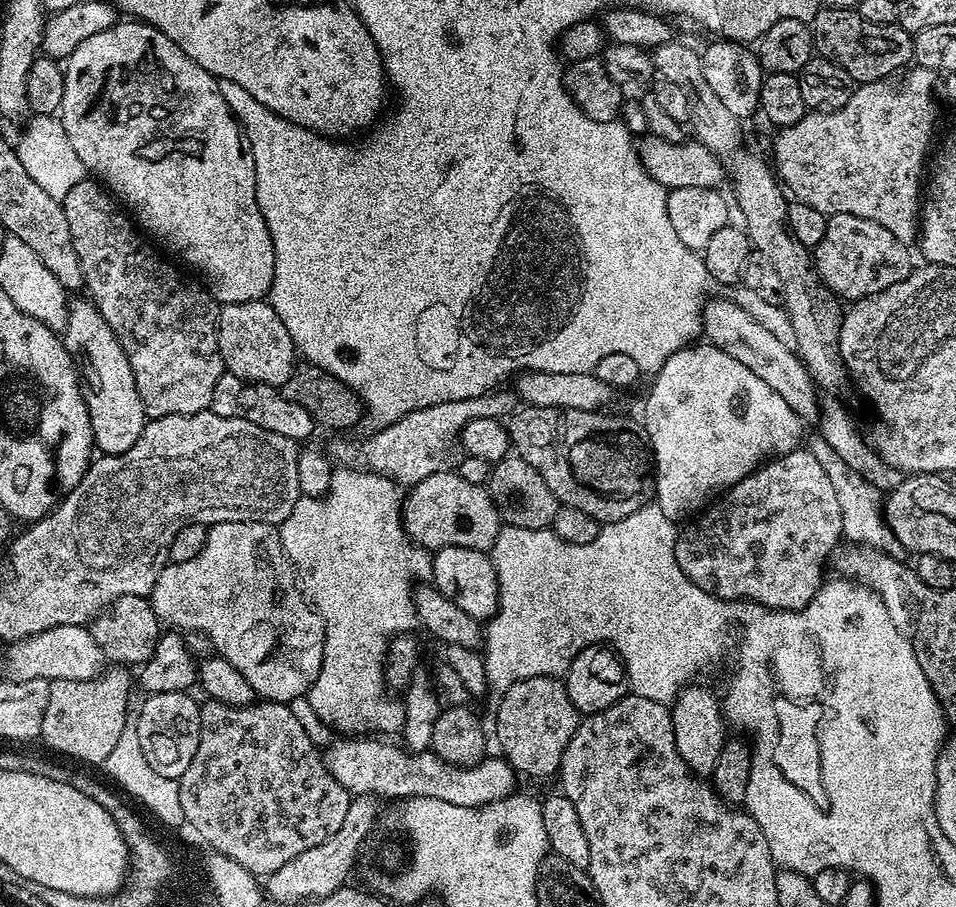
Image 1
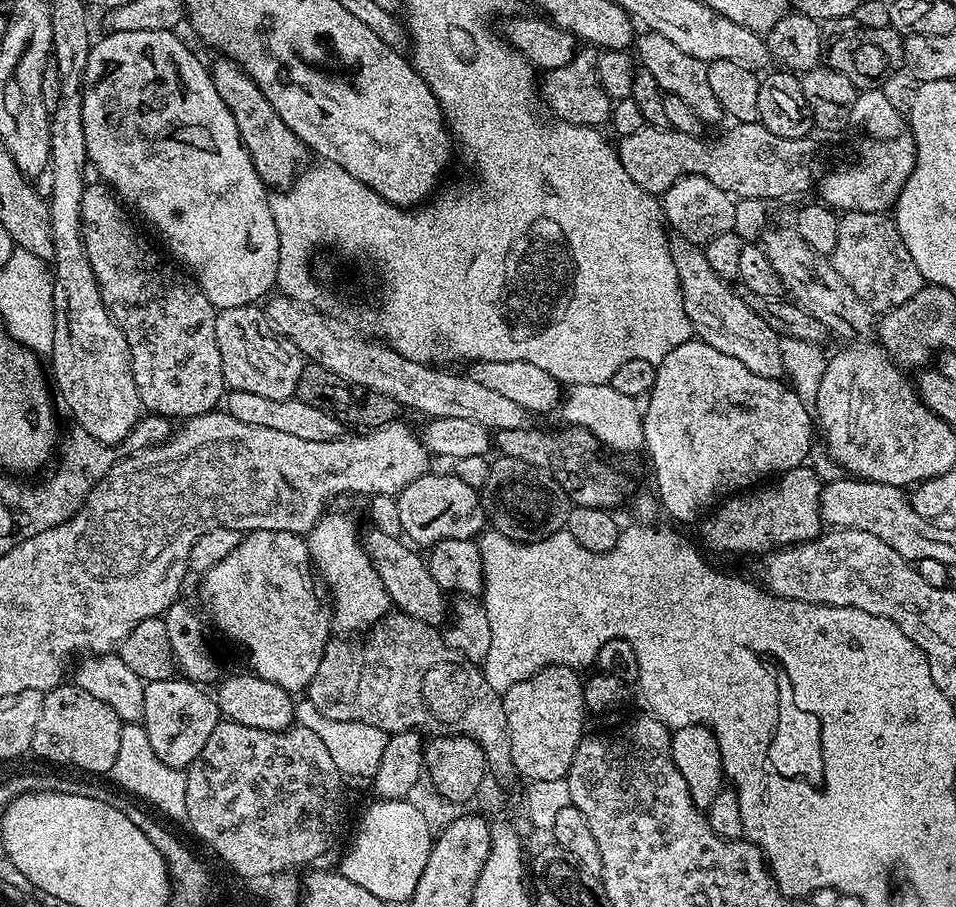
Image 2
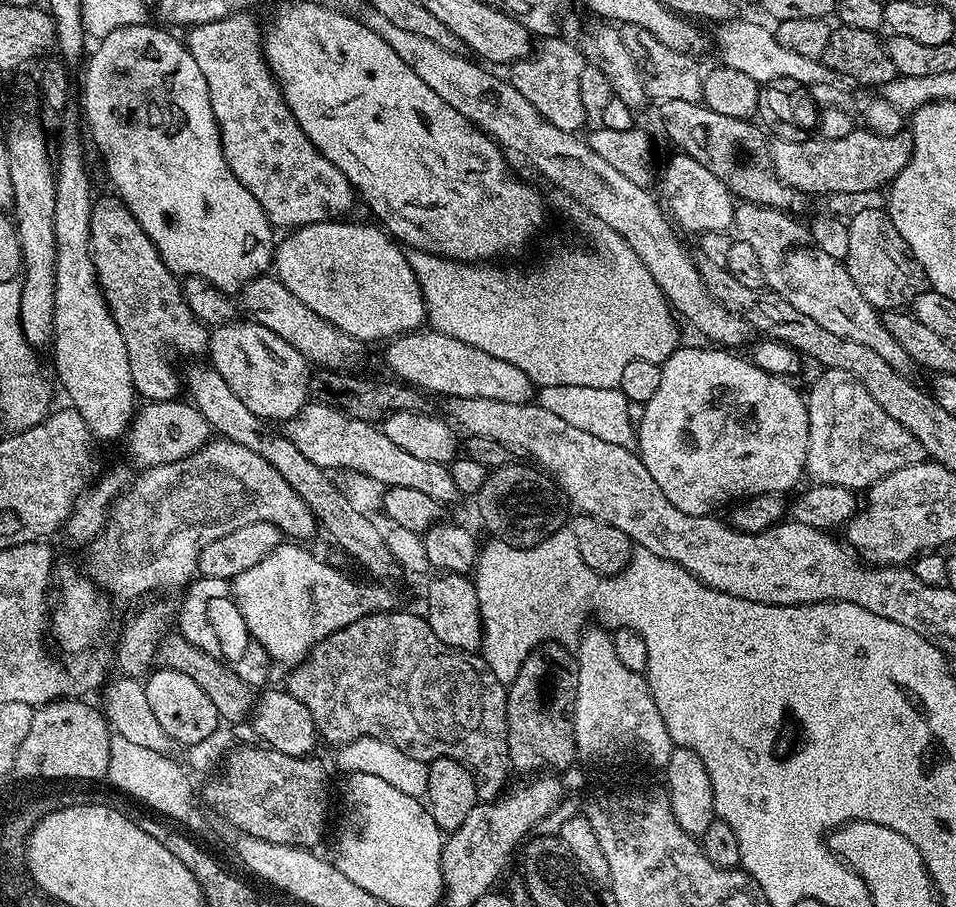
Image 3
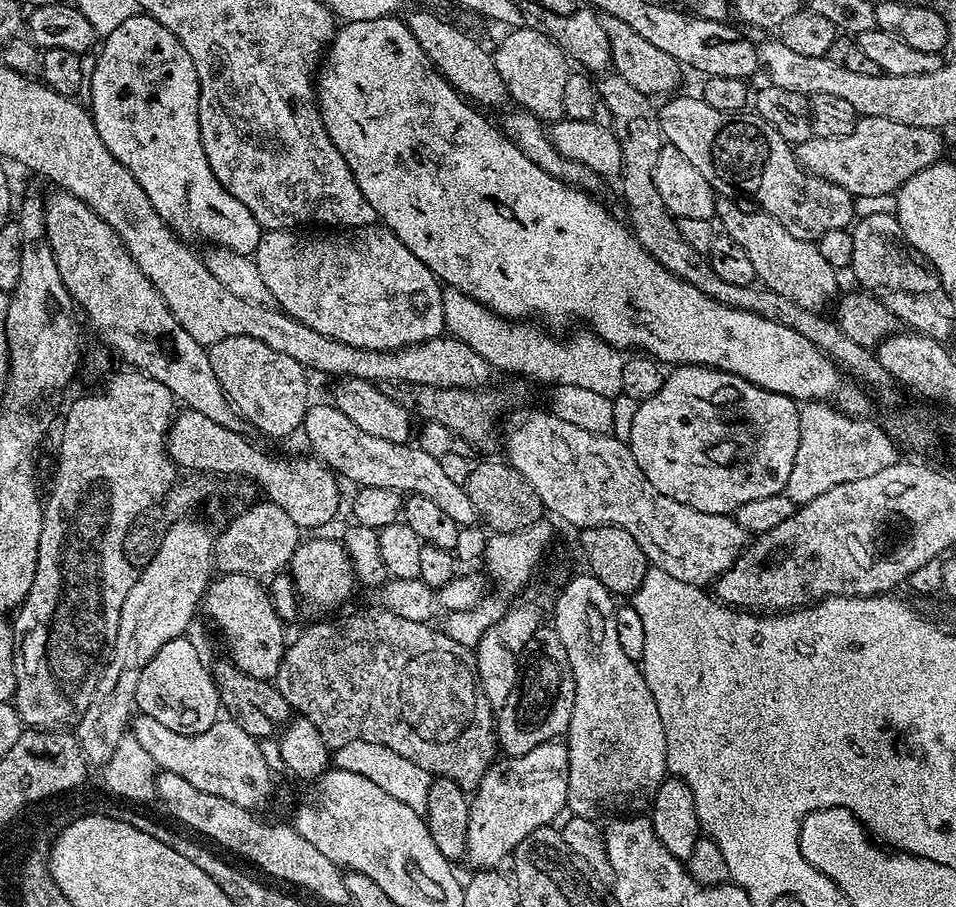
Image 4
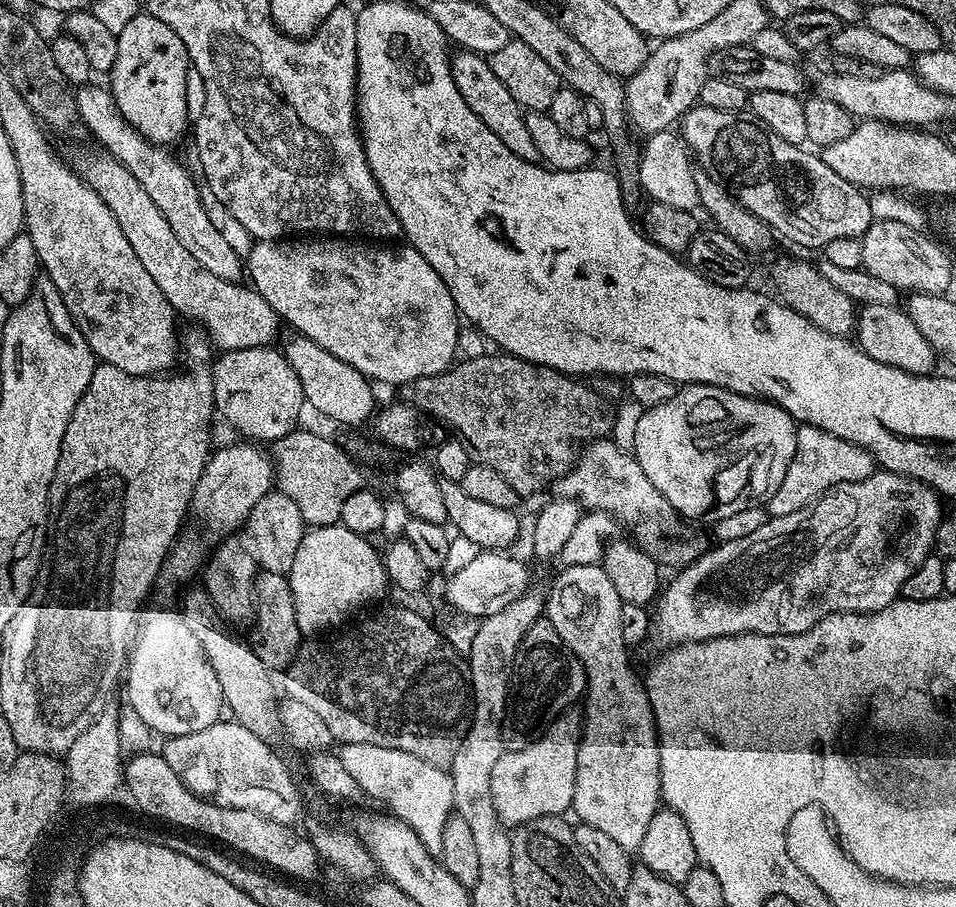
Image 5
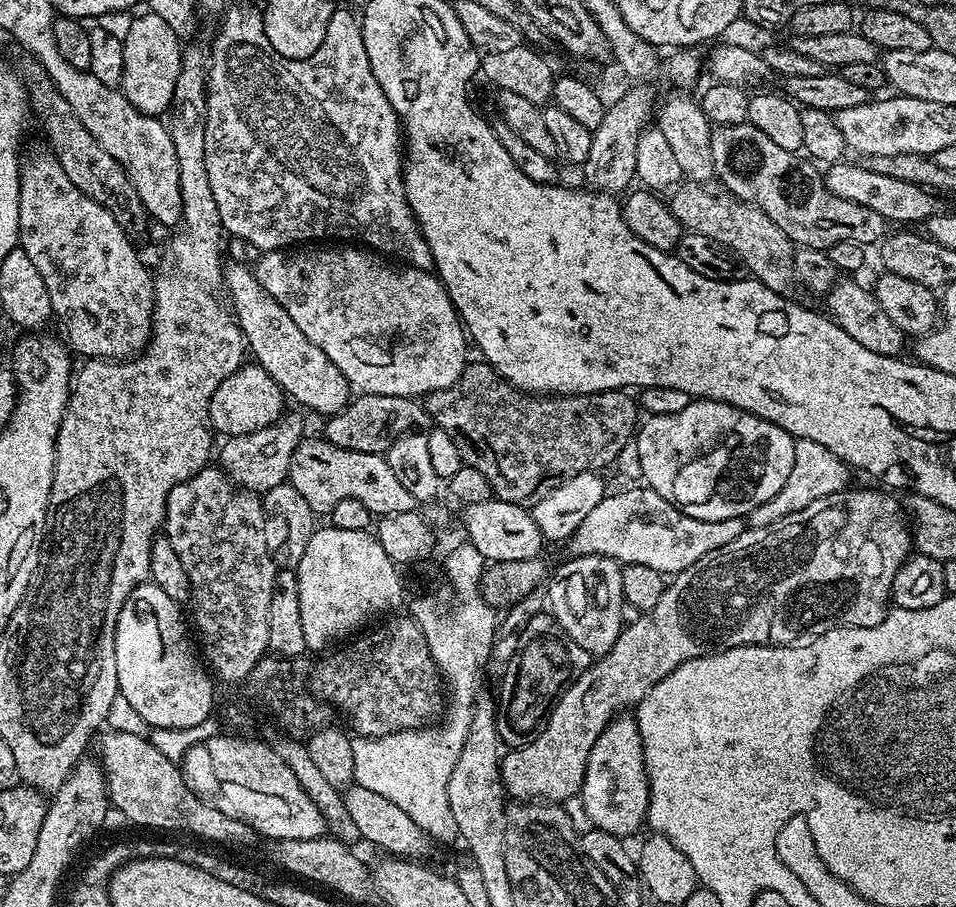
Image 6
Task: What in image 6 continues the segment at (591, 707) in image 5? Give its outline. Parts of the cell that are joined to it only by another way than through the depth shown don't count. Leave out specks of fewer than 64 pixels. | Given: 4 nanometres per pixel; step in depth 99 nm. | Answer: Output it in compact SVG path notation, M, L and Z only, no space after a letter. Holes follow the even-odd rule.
M574 556L565 561L557 572L555 569L547 583L550 600L553 603L551 615L555 616L564 633L574 642L578 642L582 650L588 652L589 657L605 656L610 646L614 646L622 627L622 602L624 601L622 574L620 573L622 565L620 561L611 560L605 556ZM632 714L617 715L594 742L586 762L586 774L578 797L586 810L588 823L606 834L629 838L648 819L648 771L644 761L642 734L637 717Z

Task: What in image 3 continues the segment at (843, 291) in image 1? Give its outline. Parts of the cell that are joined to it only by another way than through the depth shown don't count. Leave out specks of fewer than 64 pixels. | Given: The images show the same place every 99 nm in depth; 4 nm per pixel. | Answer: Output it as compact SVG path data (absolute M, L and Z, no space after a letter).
M883 207L864 208L847 221L850 230L850 254L842 261L848 268L854 286L862 290L862 298L878 310L900 310L911 305L922 293L929 291L930 285L918 258L906 246L902 234L894 226Z

